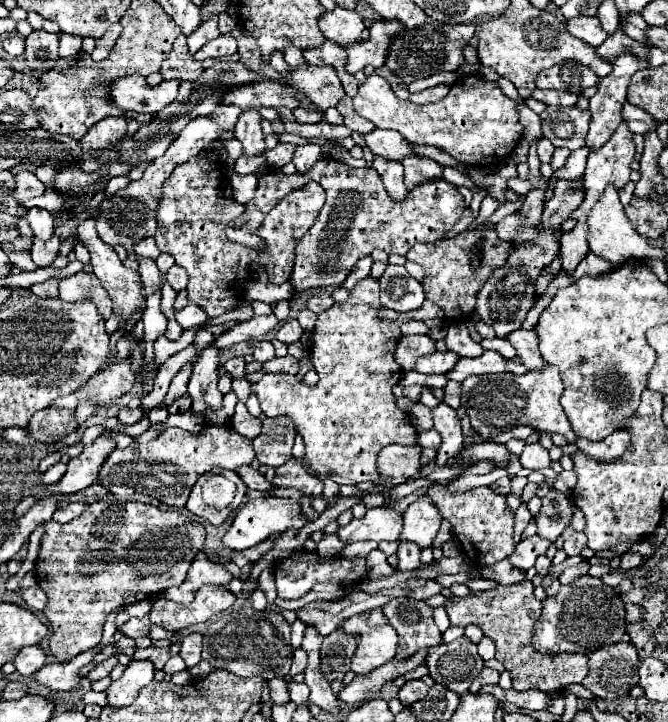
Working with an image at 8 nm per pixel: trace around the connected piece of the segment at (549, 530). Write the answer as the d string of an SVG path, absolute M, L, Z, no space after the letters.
M551 467L544 469L542 474L546 477L550 490L548 496L542 498L542 510L534 520L538 524L538 534L554 542L558 534L562 534L564 528L570 524L576 506L570 502L566 494L554 490L557 473Z

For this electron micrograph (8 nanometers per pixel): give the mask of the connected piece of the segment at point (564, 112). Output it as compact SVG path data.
M548 106L542 114L542 132L554 146L564 146L568 150L578 150L584 146L584 138L590 124L590 110L580 110L576 106Z

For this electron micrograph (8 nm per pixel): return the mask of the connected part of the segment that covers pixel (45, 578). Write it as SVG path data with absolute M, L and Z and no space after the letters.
M98 500L86 506L86 510L68 524L58 524L54 520L44 522L46 534L40 544L40 554L36 560L36 582L46 592L48 604L44 616L50 626L50 650L60 662L68 662L74 656L94 648L102 640L102 626L106 616L126 604L140 602L154 594L160 594L172 586L184 582L186 572L194 556L202 550L206 532L196 520L190 522L186 512L162 510L158 506L132 502L132 500Z

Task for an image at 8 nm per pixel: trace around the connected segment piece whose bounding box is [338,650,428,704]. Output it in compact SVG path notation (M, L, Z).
M420 650L420 654L414 654L412 658L406 658L402 662L388 662L376 670L372 670L372 674L366 676L356 676L350 684L346 684L340 692L338 698L340 702L346 704L358 704L358 702L366 702L374 692L378 692L384 684L388 684L390 680L402 676L404 672L420 666L426 658L428 650Z

